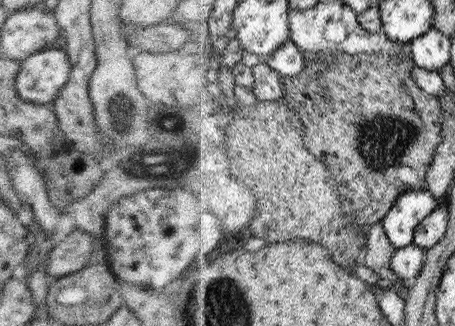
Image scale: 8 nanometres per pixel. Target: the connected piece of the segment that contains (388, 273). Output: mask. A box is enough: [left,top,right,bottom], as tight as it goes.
[363,222,400,281]

